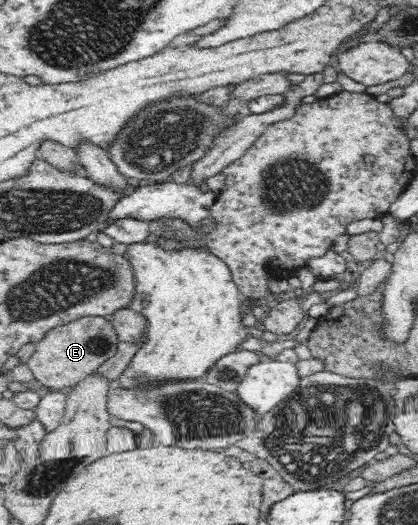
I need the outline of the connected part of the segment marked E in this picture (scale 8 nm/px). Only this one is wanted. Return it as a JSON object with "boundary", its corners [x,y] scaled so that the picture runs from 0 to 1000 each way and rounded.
{"boundary":[[[237,602],[189,604],[158,619],[120,627],[81,657],[84,670],[62,690],[81,720],[108,739],[172,739],[196,718],[232,707],[282,665],[282,642],[263,606]]]}

